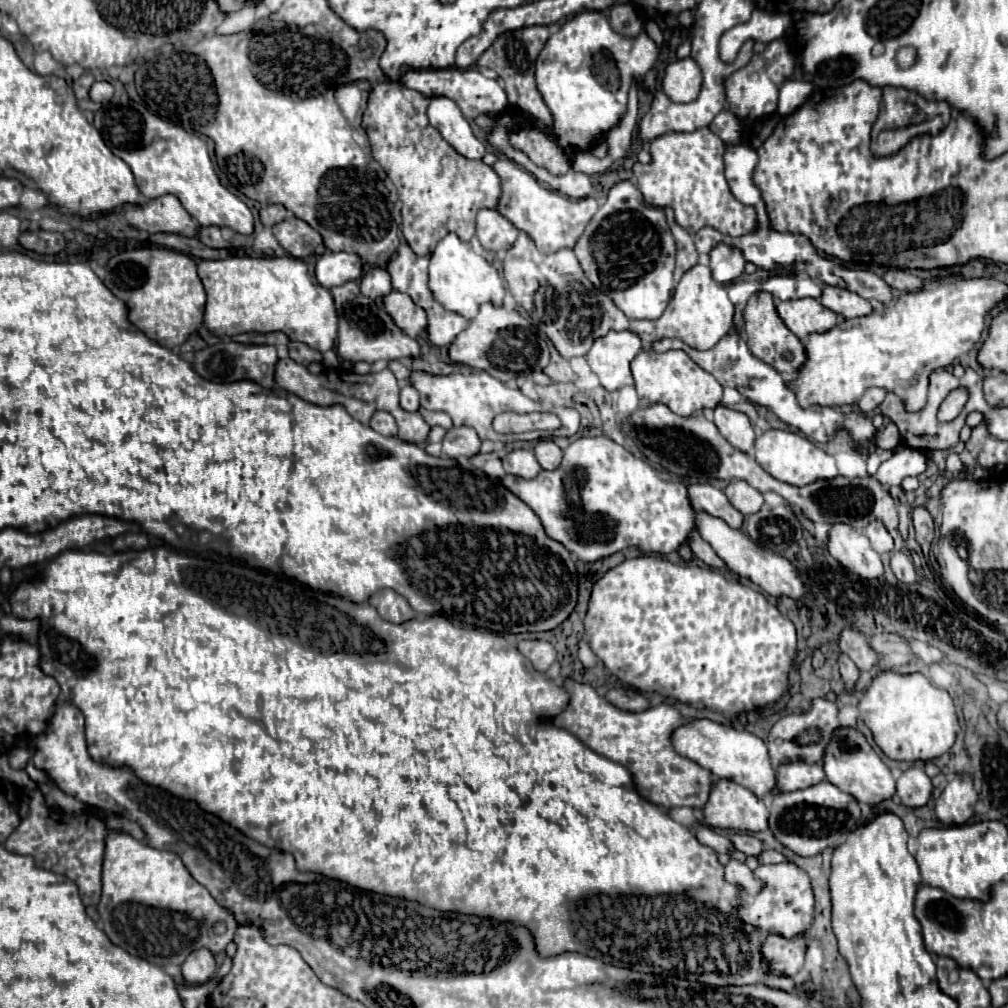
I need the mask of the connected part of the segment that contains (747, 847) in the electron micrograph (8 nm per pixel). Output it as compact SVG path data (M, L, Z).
M734 834L730 838L732 838L736 850L744 852L746 856L758 856L764 850L764 842L754 838L754 836L750 836L750 834Z

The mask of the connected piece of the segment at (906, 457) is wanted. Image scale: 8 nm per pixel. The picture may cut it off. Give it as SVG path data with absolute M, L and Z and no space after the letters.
M906 448L900 454L892 454L892 458L880 464L876 472L876 480L886 486L900 486L900 482L906 476L918 476L920 472L924 472L926 462L928 462L926 454L914 448Z

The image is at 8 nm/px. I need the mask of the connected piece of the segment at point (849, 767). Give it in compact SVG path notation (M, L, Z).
M852 728L836 730L836 734L822 758L822 766L824 766L828 782L838 786L842 792L852 794L860 804L868 804L874 808L880 802L890 800L896 794L896 780L894 780L890 768L878 758L878 754L872 750L872 746L866 742L866 738Z

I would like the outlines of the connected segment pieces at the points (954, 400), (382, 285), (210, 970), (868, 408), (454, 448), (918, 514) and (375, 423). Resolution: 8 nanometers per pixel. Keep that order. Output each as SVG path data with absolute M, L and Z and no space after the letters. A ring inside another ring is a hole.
M964 388L954 390L954 392L952 392L944 402L942 402L940 412L938 412L938 420L940 420L940 422L944 422L944 420L952 420L952 418L956 418L956 416L958 416L958 412L962 410L962 406L964 406L966 398L968 398L968 394L966 394L966 390L964 390Z
M370 268L360 278L360 292L368 298L382 298L392 292L390 276L384 268Z
M206 948L192 952L182 964L184 982L190 986L210 982L214 978L214 974L216 974L216 962L214 962L214 956Z
M868 388L866 394L860 398L858 406L860 406L862 412L874 412L882 404L884 396L886 396L886 390L884 388Z
M468 426L450 428L442 440L442 454L448 458L460 458L460 456L472 458L478 452L480 452L480 438Z
M914 508L912 522L914 522L914 528L916 528L916 542L922 546L922 552L928 554L930 544L934 540L934 522L932 522L932 516L924 508Z
M374 412L370 418L370 428L374 428L382 436L396 436L398 432L396 422L388 412Z

